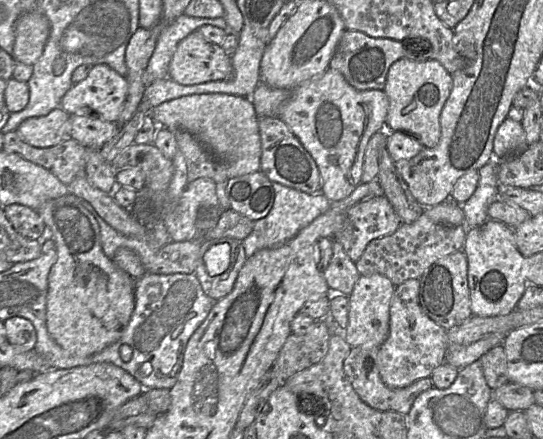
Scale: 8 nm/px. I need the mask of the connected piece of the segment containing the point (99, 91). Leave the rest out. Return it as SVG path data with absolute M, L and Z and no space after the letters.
M96 64L80 82L73 84L60 102L68 114L90 108L100 120L116 123L128 91L124 76L106 64Z

